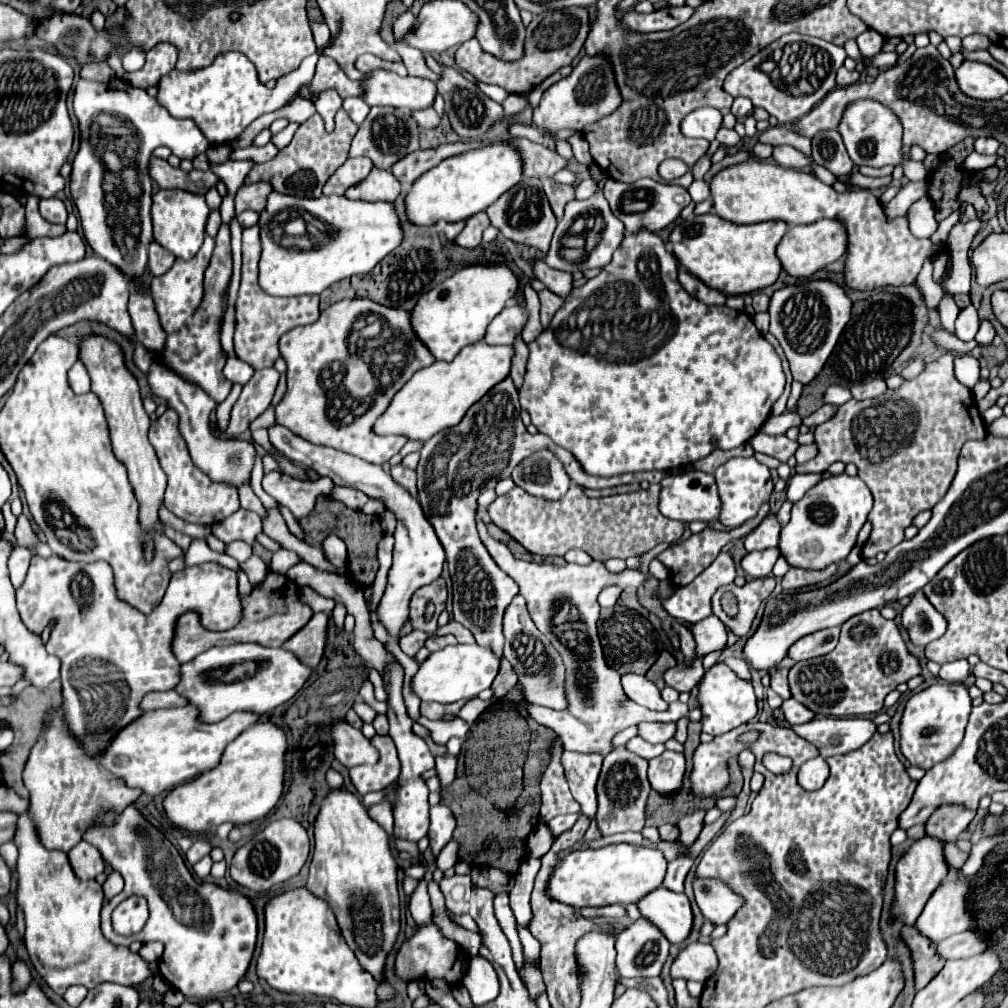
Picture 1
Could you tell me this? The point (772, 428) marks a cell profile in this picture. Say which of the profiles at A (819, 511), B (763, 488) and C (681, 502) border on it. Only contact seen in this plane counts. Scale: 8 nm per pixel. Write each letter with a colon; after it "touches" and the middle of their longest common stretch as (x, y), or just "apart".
A: apart
B: apart
C: apart

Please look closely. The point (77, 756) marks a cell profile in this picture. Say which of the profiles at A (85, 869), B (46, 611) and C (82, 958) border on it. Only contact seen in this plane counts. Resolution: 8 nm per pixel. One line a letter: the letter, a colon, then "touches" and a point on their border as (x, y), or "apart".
A: touches (75, 845)
B: touches (75, 735)
C: touches (39, 835)

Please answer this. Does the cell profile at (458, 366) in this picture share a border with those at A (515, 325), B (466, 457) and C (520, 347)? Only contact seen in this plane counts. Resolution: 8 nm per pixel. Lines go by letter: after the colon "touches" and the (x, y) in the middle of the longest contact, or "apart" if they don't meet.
A: touches (495, 344)
B: touches (467, 410)
C: touches (510, 359)

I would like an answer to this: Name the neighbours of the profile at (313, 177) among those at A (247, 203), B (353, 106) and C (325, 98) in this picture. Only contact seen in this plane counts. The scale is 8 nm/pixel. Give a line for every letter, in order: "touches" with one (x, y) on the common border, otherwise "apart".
A: touches (261, 180)
B: touches (349, 117)
C: touches (322, 118)

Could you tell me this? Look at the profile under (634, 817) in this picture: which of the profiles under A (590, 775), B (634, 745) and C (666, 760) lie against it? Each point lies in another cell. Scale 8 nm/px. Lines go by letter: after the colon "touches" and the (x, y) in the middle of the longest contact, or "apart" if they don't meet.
A: touches (596, 798)
B: touches (635, 753)
C: touches (647, 775)

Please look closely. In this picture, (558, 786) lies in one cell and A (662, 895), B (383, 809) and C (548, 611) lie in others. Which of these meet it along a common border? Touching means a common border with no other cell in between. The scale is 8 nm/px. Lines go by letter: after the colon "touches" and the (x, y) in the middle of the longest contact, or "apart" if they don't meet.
A: apart
B: apart
C: touches (560, 742)

